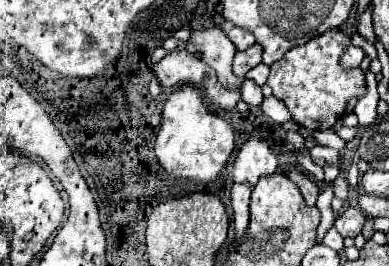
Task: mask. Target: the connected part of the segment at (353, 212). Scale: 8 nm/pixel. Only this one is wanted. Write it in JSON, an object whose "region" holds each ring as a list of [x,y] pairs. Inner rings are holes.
{"region":[[[348,209],[342,219],[336,219],[336,229],[342,233],[342,237],[356,237],[362,233],[362,227],[364,227],[364,219],[366,215],[360,211],[360,209]]]}

